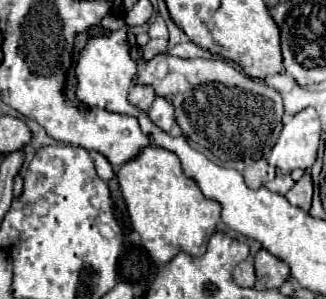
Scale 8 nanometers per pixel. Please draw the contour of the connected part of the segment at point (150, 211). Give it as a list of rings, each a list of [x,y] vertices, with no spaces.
[[[147,147],[133,161],[117,171],[117,179],[127,203],[133,229],[139,233],[143,247],[157,265],[169,263],[177,253],[201,257],[209,237],[217,231],[221,205],[201,193],[197,183],[181,169],[175,153],[163,147]]]

